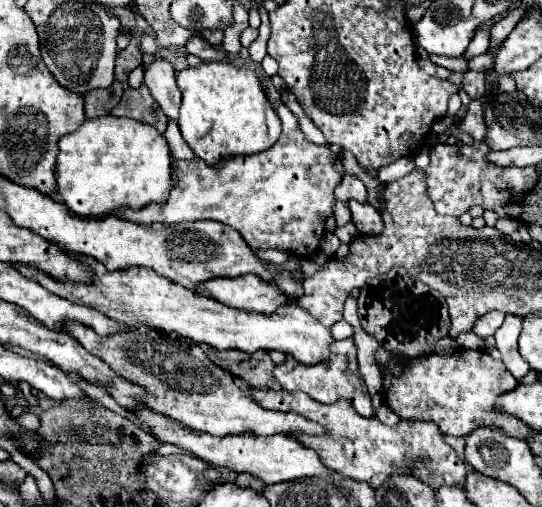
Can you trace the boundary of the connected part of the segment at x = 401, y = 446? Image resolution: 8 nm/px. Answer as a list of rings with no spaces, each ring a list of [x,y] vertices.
[[[250,388],[246,390],[246,394],[266,410],[294,412],[312,422],[318,422],[324,428],[322,436],[308,436],[296,432],[292,434],[292,438],[298,440],[302,446],[314,450],[326,468],[342,476],[348,476],[352,480],[368,482],[372,488],[378,488],[380,482],[384,482],[384,478],[392,476],[394,472],[422,478],[432,488],[442,484],[464,486],[466,474],[472,472],[472,468],[456,456],[454,448],[444,442],[444,436],[440,434],[438,426],[432,422],[400,420],[396,426],[386,426],[376,416],[364,418],[356,414],[356,410],[352,410],[352,406],[348,406],[348,402],[344,400],[324,406],[320,402],[312,402],[312,398],[300,392]]]

